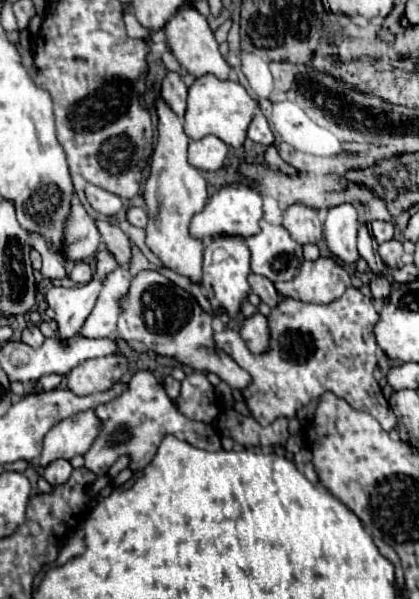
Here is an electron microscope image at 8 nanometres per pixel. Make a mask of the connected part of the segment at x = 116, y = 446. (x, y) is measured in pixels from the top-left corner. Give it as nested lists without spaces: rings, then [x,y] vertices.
[[[145,370],[135,372],[127,384],[127,390],[123,394],[119,394],[119,398],[113,398],[111,402],[97,406],[95,412],[101,418],[103,428],[101,428],[101,434],[95,440],[95,444],[85,454],[85,468],[95,472],[97,476],[107,474],[111,464],[123,454],[131,456],[129,468],[133,472],[141,472],[153,460],[161,440],[167,434],[173,434],[179,440],[185,440],[195,448],[203,448],[203,450],[211,450],[211,452],[221,448],[221,436],[213,430],[213,426],[183,416],[175,408],[173,400],[167,396],[161,382],[157,382],[157,378]]]

